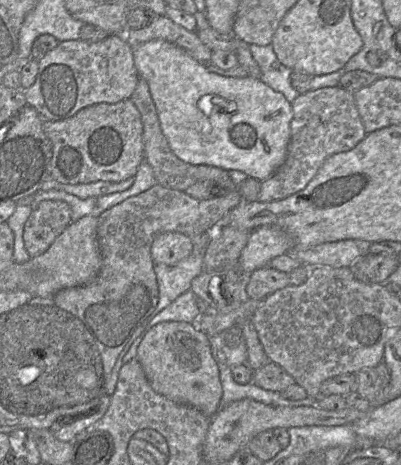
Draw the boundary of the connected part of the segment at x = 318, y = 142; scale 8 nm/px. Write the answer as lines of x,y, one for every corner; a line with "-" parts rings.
340,87
308,91
294,100
291,136
283,164
267,179
261,181
258,200
271,202
286,198
306,187
323,162
331,155
353,149
365,132
354,94

